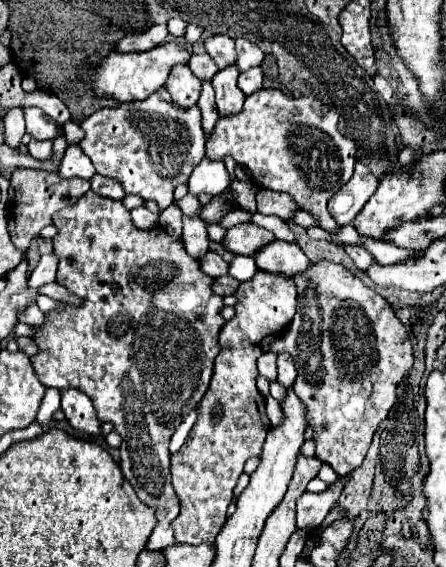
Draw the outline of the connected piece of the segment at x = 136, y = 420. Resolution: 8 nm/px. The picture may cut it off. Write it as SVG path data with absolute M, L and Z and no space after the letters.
M87 191L75 205L67 207L67 209L61 209L59 213L55 213L53 217L53 225L57 227L57 235L53 237L53 243L55 243L55 255L59 257L59 269L57 269L57 283L67 287L71 293L83 297L83 307L71 307L71 305L65 305L65 311L59 311L59 313L49 313L47 315L47 323L41 325L41 327L35 327L37 333L35 333L35 343L39 345L41 353L37 353L35 357L31 357L33 361L33 369L39 377L39 381L47 387L59 387L59 389L67 389L67 387L75 387L79 391L83 391L91 401L93 401L93 407L101 419L101 423L107 423L111 421L115 425L115 431L123 437L123 445L121 445L121 461L119 461L119 467L121 467L121 473L123 477L133 485L135 493L139 495L141 501L145 501L147 505L155 507L157 509L157 527L153 529L151 537L149 537L149 543L147 543L147 549L149 551L163 551L171 545L177 545L175 537L173 537L173 529L171 529L171 521L177 517L177 511L179 511L179 499L175 497L175 491L173 491L173 485L171 485L171 473L169 473L169 439L173 435L173 431L181 425L181 421L199 405L199 401L203 399L205 391L207 391L207 385L211 381L211 373L213 373L213 361L215 357L219 355L221 351L221 345L219 345L219 329L223 329L225 325L225 319L221 317L221 311L223 311L223 297L215 295L211 285L213 285L213 277L209 277L207 273L201 271L201 261L199 259L193 259L191 255L187 255L183 243L171 235L167 235L167 231L161 227L161 225L155 225L147 231L141 231L133 225L131 221L131 215L129 211L125 209L125 205L121 201L115 201L115 199L107 199L107 197L101 197L101 195L95 195L93 191Z

